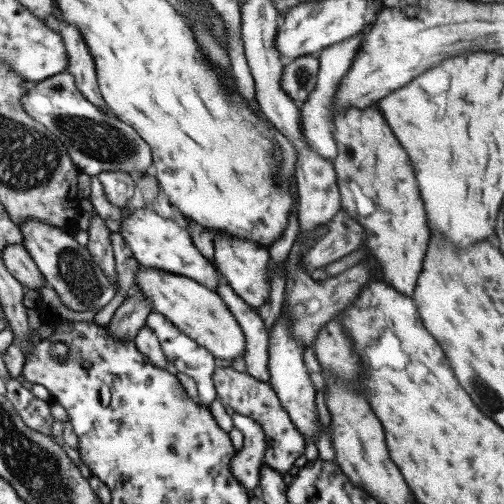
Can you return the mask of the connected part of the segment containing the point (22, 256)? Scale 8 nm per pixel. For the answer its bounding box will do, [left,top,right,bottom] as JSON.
[3,243,47,291]

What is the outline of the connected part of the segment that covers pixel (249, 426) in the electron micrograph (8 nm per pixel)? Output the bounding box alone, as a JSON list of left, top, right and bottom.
[231,412,269,490]

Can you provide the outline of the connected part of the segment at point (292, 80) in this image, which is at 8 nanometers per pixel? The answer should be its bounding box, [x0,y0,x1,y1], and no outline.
[282,55,318,108]

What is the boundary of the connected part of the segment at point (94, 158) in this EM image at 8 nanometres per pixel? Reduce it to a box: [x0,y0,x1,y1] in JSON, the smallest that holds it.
[23,70,154,182]

